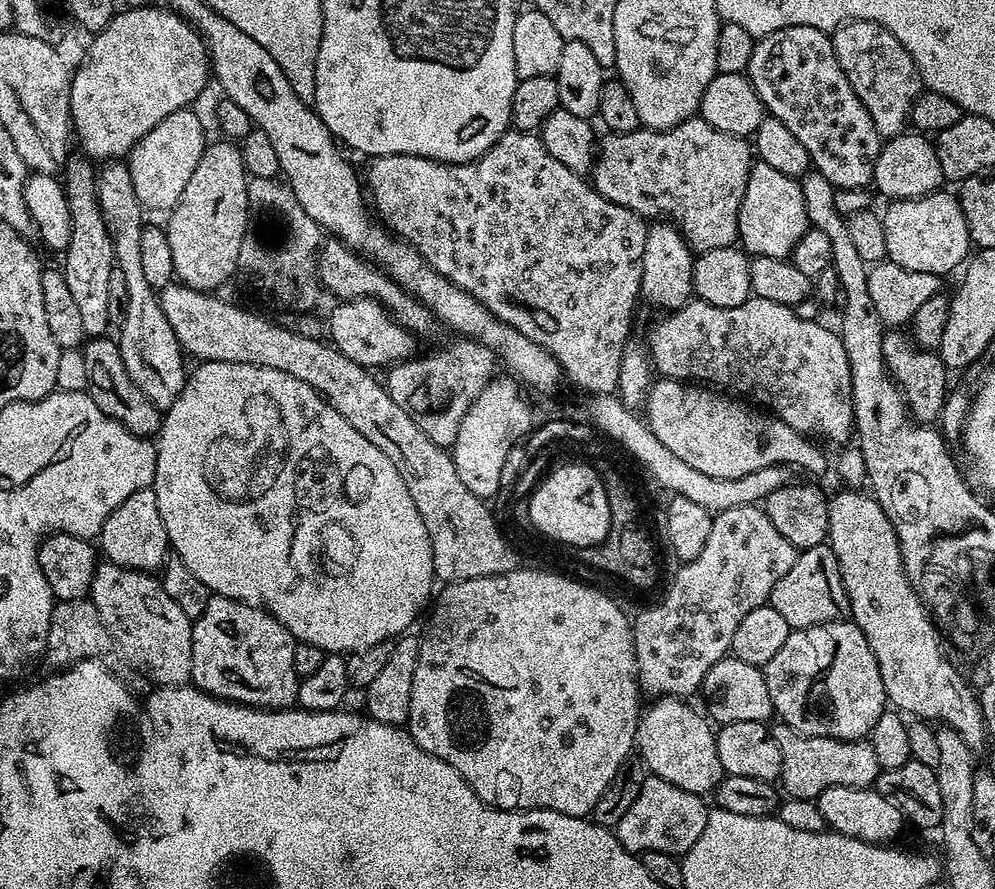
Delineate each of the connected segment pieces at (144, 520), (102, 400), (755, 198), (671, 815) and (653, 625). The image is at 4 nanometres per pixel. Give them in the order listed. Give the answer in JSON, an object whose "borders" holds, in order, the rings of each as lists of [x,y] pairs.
{"borders":[[[[155,487],[143,488],[130,494],[126,502],[113,510],[100,531],[98,548],[107,563],[132,568],[135,572],[152,574],[163,565],[170,555],[170,545],[166,522],[162,522],[162,514],[158,514]]],[[[107,335],[98,336],[89,339],[83,345],[82,351],[86,358],[86,374],[88,375],[87,394],[94,402],[94,406],[102,410],[102,414],[126,426],[126,430],[130,430],[135,436],[155,437],[162,423],[161,409],[156,408],[154,402],[150,402],[150,398],[146,398],[142,390],[138,390],[138,386],[134,386],[134,378],[126,374],[126,362],[122,362],[119,343],[115,339],[108,339]]],[[[753,163],[738,218],[738,240],[743,251],[766,258],[791,257],[796,243],[800,241],[802,234],[808,232],[809,227],[800,180],[781,174],[779,170],[774,170],[774,166]]],[[[651,774],[645,775],[642,790],[638,790],[638,798],[634,798],[630,810],[622,814],[622,822],[615,826],[618,842],[627,852],[661,852],[677,858],[683,857],[690,846],[698,842],[702,830],[706,830],[710,808],[704,805],[704,800],[701,793],[682,790],[682,786],[674,786],[674,782],[666,782]]],[[[747,504],[715,513],[710,534],[706,537],[706,546],[702,546],[698,558],[681,563],[664,601],[646,609],[632,624],[636,670],[641,689],[647,695],[649,692],[652,698],[688,698],[691,692],[699,693],[703,689],[706,674],[710,674],[710,666],[731,653],[734,630],[738,630],[742,618],[746,618],[750,610],[758,610],[768,604],[774,586],[778,586],[778,578],[782,578],[782,574],[794,566],[797,555],[798,549],[786,542],[778,530],[774,530],[774,522],[770,522],[763,507]]]]}

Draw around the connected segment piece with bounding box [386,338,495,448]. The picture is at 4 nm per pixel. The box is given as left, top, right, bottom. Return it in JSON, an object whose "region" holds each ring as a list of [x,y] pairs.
{"region":[[[456,340],[434,356],[411,358],[393,365],[387,371],[386,379],[387,390],[394,402],[410,414],[428,438],[443,448],[451,447],[456,441],[458,426],[466,410],[494,376],[495,363],[488,348],[474,340]]]}

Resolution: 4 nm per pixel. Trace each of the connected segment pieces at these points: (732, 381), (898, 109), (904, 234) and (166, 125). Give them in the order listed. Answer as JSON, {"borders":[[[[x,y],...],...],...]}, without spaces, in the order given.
{"borders":[[[[757,296],[742,302],[742,306],[729,308],[719,308],[693,298],[684,307],[665,316],[668,317],[649,334],[646,343],[650,363],[661,377],[715,386],[725,393],[755,402],[785,420],[795,432],[811,434],[813,437],[833,436],[836,440],[853,435],[850,362],[843,342],[833,329],[831,332],[823,328],[816,320],[803,320],[795,308],[787,308]]],[[[850,20],[835,29],[831,38],[838,66],[842,66],[842,74],[850,78],[854,94],[858,94],[862,106],[866,106],[881,137],[901,135],[909,123],[914,102],[925,91],[918,66],[906,46],[902,46],[902,42],[898,42],[890,30],[869,20]]],[[[937,190],[913,200],[893,200],[887,205],[888,209],[883,209],[887,259],[891,263],[911,272],[943,277],[944,272],[959,269],[969,259],[970,241],[962,206],[953,193],[951,196],[944,191]]],[[[187,107],[166,114],[166,118],[162,118],[162,122],[158,122],[158,126],[127,153],[126,163],[134,181],[134,194],[138,194],[141,209],[149,213],[167,213],[176,207],[182,198],[182,190],[186,190],[186,182],[190,182],[190,174],[194,174],[194,166],[198,166],[198,158],[202,158],[206,147],[204,124],[192,111]]]]}

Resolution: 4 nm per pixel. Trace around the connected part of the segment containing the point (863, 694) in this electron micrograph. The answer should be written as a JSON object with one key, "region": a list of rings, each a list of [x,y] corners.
{"region":[[[841,618],[840,628],[824,624],[824,632],[828,632],[828,636],[836,640],[836,664],[832,664],[832,676],[828,676],[828,692],[832,692],[832,704],[836,704],[836,712],[832,712],[832,724],[828,724],[828,720],[816,720],[816,716],[800,716],[800,700],[808,696],[808,688],[800,688],[800,636],[795,630],[789,631],[786,638],[788,648],[778,650],[778,654],[774,654],[774,658],[770,658],[770,662],[763,667],[773,713],[787,725],[796,720],[796,724],[800,724],[802,736],[863,740],[871,733],[874,722],[878,722],[880,715],[886,711],[886,708],[868,708],[868,704],[872,704],[872,700],[880,696],[880,690],[884,687],[878,662],[856,624]]]}

